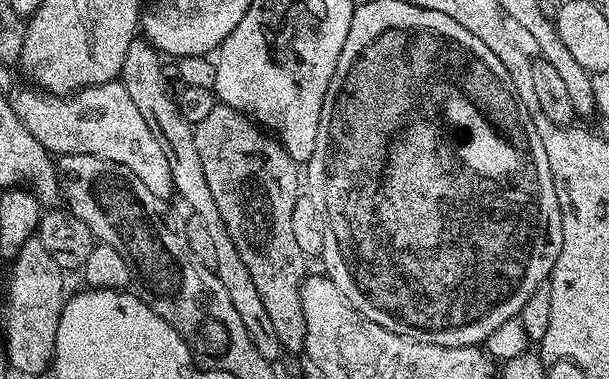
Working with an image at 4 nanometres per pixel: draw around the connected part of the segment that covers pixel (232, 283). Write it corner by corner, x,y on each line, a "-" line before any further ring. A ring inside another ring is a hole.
135,39
131,43
131,47
127,47
127,55
123,59
119,80
123,87
127,87
127,95
131,95
131,100
135,102
135,108
139,111
139,115
143,115
147,127
151,127
151,135
155,135
155,139
159,139
159,143
167,155
167,167
173,180
176,196
178,198
181,196
185,200
186,207
190,209
188,212
192,216
203,219
203,227
207,227
207,235
211,235
211,243
215,243
215,263
212,268
217,274
219,283
223,283
223,287
227,287
227,296
231,298
231,304
235,306
235,311
239,311
239,319
243,319
243,327
247,327
247,335
251,335
251,343
255,343
255,347
258,349
259,355
263,355
263,359
274,363
280,362
279,359
283,356
281,340
279,335
275,335
275,326
271,323
271,315
267,315
267,307
263,307
263,299
259,299
259,291
255,288
255,281
251,279
251,273
247,271
243,261
239,259
239,253
235,251
234,244
231,243
231,239
227,235
223,219
219,215
219,209
215,207
215,199
212,198
211,189
207,187
207,179
203,175
203,165
199,163
199,151
193,142
194,126
189,125
187,119
183,119
175,98
167,95
167,92
164,91
161,75
162,64
162,54
152,48
148,41

